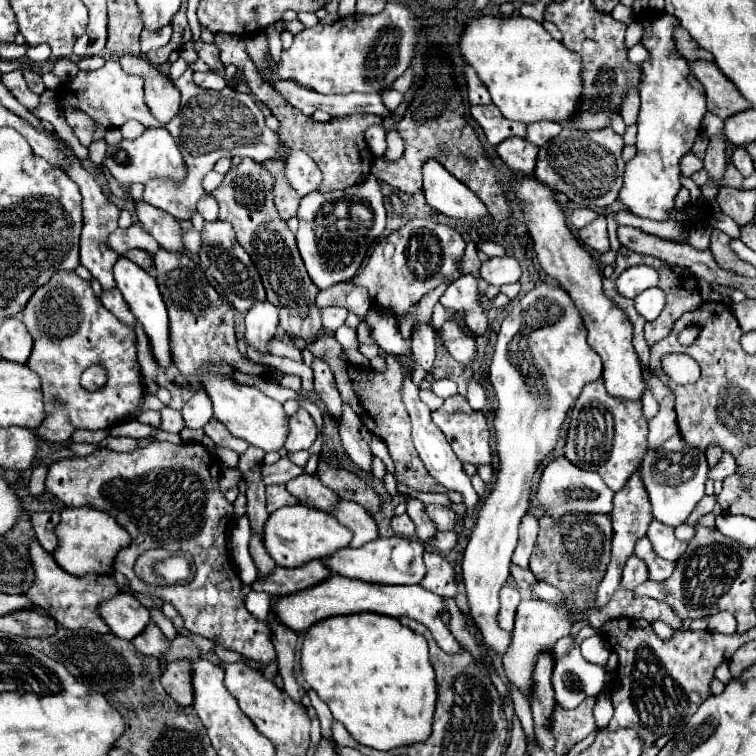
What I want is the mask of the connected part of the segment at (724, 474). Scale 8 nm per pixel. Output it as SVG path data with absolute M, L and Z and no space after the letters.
M723 453L723 457L721 457L721 461L717 461L717 465L709 471L709 479L713 479L713 481L723 481L723 479L727 479L729 475L733 475L735 473L735 459L729 455L729 453Z

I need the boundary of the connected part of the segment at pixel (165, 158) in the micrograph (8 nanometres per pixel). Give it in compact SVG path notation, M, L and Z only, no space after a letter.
M145 129L141 137L135 141L121 139L117 145L107 147L107 157L103 159L103 167L109 169L109 173L125 187L133 183L147 183L157 177L169 177L175 183L181 183L185 177L185 163L181 157L179 147L175 145L173 137L167 133L167 129Z

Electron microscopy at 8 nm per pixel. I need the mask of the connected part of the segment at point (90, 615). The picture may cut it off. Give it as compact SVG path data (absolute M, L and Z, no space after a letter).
M37 541L31 545L31 559L35 569L35 583L27 591L27 597L41 609L41 613L53 617L65 629L89 629L95 633L109 633L107 623L101 619L97 607L109 601L113 595L119 593L119 587L113 577L109 575L87 575L87 577L73 577L67 571L61 571L53 555L49 555Z

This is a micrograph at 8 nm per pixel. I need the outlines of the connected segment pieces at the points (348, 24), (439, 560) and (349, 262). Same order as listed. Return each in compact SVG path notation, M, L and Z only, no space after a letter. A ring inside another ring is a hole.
M387 1L385 9L377 15L351 15L345 19L339 19L331 25L317 23L311 29L303 29L299 35L295 35L293 45L283 51L281 55L281 65L275 65L271 59L271 73L281 77L281 79L293 79L295 83L313 89L323 95L333 95L333 93L383 93L399 75L405 73L413 59L415 43L419 37L419 25L417 21L409 15L407 9L403 9L401 3L397 1Z
M425 551L425 565L427 565L427 575L421 581L421 587L441 597L455 597L457 581L453 565L435 551Z
M369 175L369 179L357 187L329 193L313 191L305 195L301 199L297 217L297 245L307 273L319 289L327 289L339 281L349 281L363 263L369 245L381 237L387 221L381 187L373 175ZM363 203L367 203L367 209L361 209Z

